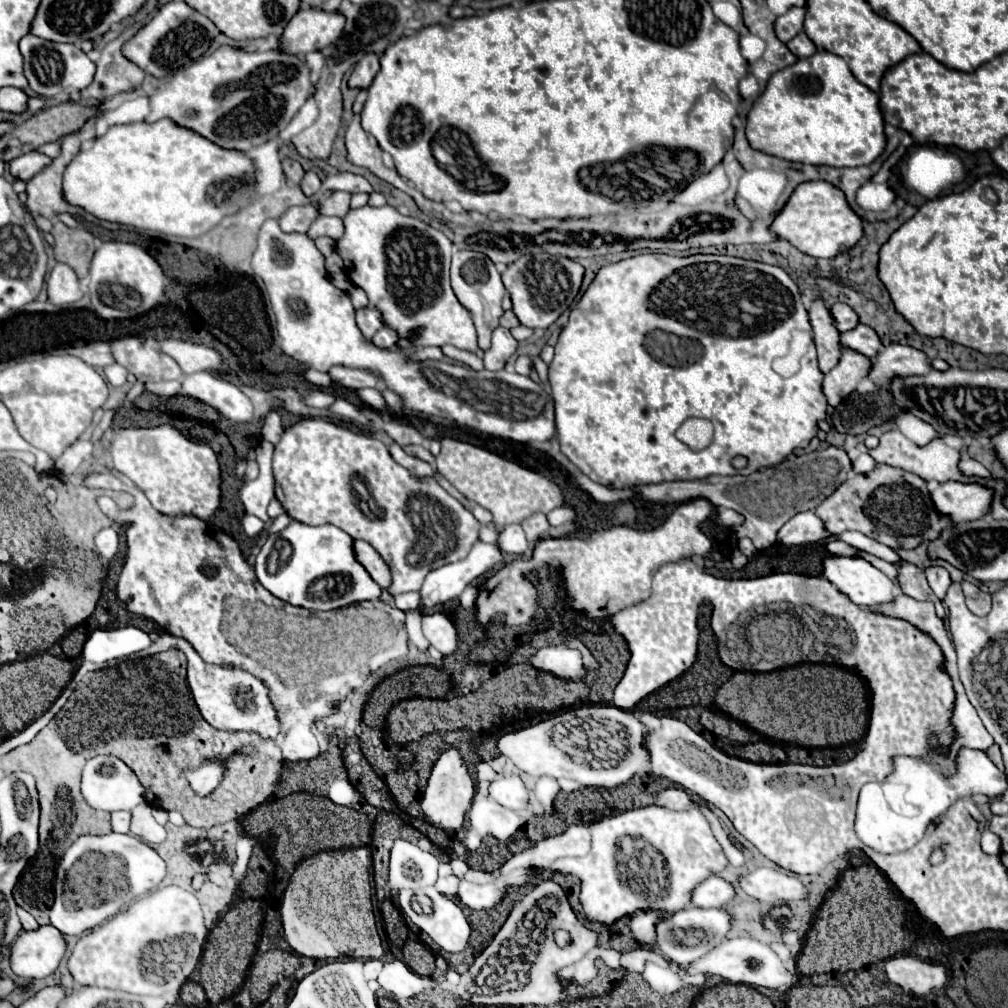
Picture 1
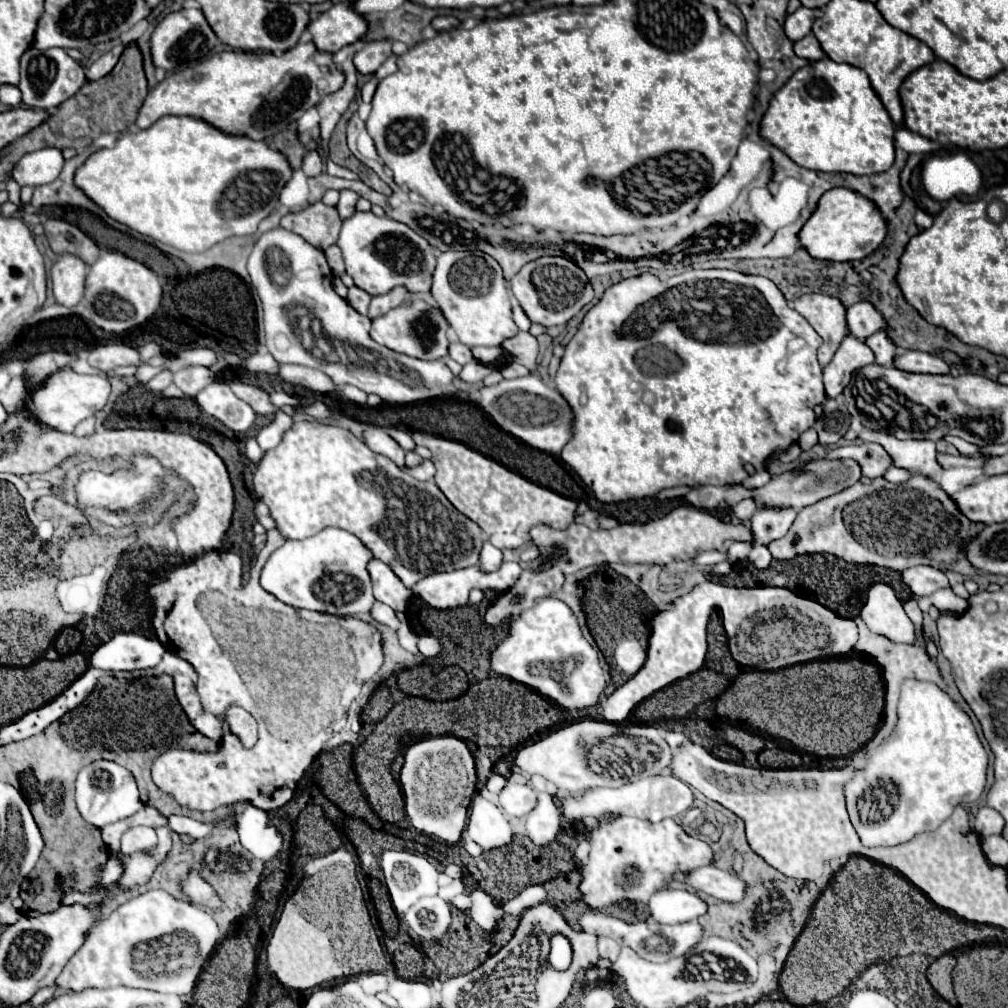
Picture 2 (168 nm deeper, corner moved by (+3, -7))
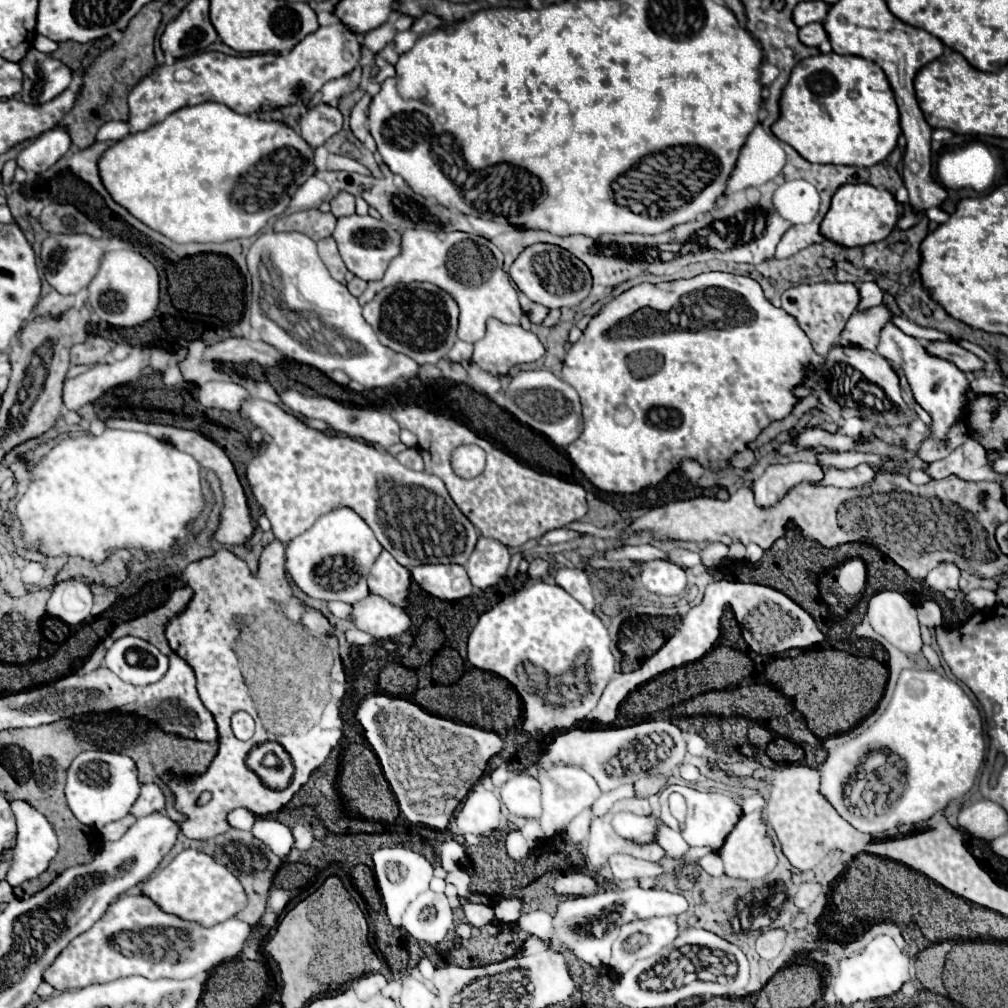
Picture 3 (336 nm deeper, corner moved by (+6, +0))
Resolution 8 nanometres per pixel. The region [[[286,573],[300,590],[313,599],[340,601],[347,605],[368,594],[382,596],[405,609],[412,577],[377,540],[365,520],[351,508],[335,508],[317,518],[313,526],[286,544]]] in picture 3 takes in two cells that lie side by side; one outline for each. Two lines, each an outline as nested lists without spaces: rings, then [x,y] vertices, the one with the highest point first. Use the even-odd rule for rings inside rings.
[[[335,508],[317,518],[313,526],[286,544],[286,573],[313,599],[354,604],[368,596],[367,578],[384,549],[365,520],[351,508]]]
[[[383,549],[375,560],[367,582],[370,594],[382,596],[390,604],[406,608],[412,583],[410,569],[401,566],[387,550]]]

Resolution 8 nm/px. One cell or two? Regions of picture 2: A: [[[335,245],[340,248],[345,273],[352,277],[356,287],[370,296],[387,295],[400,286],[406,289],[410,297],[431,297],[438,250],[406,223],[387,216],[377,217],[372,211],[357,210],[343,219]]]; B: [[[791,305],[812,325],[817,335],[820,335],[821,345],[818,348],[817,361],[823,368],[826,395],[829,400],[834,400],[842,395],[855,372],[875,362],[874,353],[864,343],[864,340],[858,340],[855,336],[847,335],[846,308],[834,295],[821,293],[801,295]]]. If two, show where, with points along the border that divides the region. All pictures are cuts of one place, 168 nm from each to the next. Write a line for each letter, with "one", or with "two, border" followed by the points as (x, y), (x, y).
A: one
B: two, border (847, 336), (841, 341), (831, 359), (822, 367)

